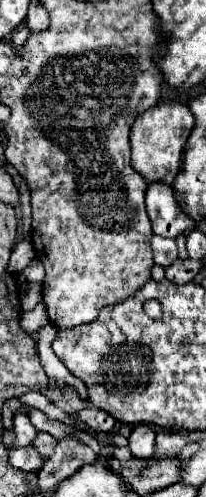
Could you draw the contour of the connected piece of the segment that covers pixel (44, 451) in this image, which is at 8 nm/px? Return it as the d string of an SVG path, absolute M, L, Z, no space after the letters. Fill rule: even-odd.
M39 433L37 437L35 437L35 441L33 441L33 445L39 449L39 453L41 455L45 455L45 459L47 459L47 455L51 453L51 449L55 449L55 437L51 437L49 433Z

